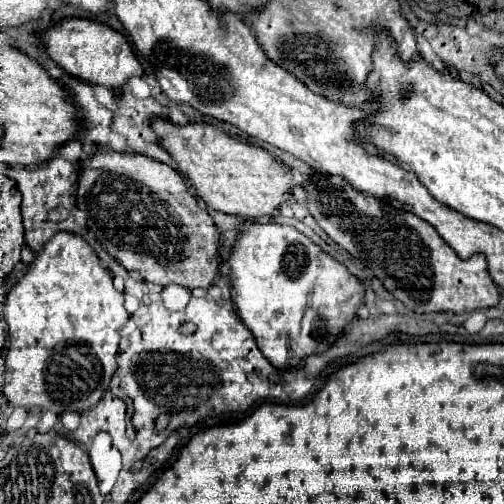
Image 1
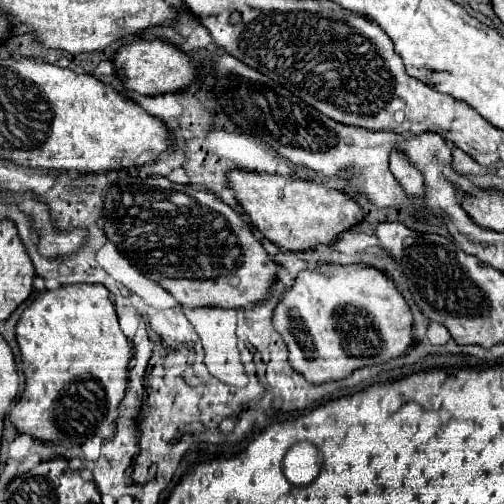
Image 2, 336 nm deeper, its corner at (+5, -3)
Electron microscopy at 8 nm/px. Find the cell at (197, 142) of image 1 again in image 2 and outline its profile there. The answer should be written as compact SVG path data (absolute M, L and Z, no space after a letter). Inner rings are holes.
M232 169L228 171L226 177L228 177L228 187L234 191L250 225L264 239L278 245L282 251L304 251L304 249L314 249L316 245L326 245L334 241L342 231L356 225L358 219L362 221L362 209L346 193L338 189L328 189L326 185L316 181L304 181L296 177L282 177L282 175L270 175L258 171L242 171L242 169Z

